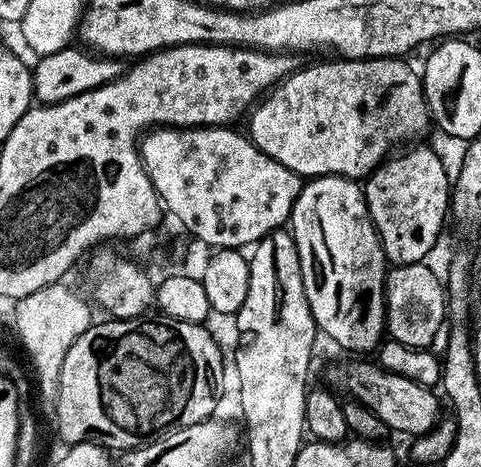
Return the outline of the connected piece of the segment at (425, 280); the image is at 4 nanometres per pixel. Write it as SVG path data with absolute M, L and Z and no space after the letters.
M426 262L401 263L387 272L387 282L383 284L383 306L387 309L386 334L394 342L410 347L432 346L435 338L440 338L447 317L447 292L444 280L427 267Z

